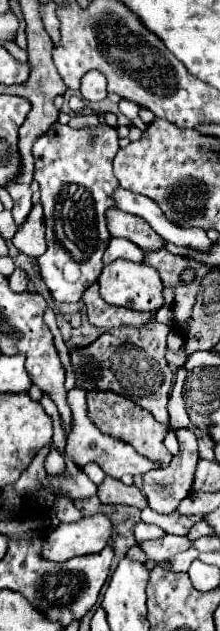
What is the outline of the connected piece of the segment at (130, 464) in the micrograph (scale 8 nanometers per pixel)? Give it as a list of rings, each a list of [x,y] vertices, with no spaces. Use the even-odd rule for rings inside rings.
[[[73,388],[69,390],[67,394],[67,402],[69,402],[69,408],[71,408],[71,416],[73,416],[73,424],[71,424],[71,432],[67,434],[67,446],[65,446],[65,456],[69,460],[73,460],[79,468],[83,468],[85,464],[89,462],[97,462],[103,472],[111,478],[121,478],[125,474],[131,474],[131,476],[139,476],[139,474],[145,474],[147,470],[153,470],[157,466],[153,466],[153,462],[149,462],[147,458],[141,458],[141,454],[137,454],[133,450],[133,446],[117,440],[117,438],[111,438],[111,436],[105,436],[101,434],[87,418],[87,402],[85,402],[85,396],[87,392],[85,390],[79,390],[79,388]]]

